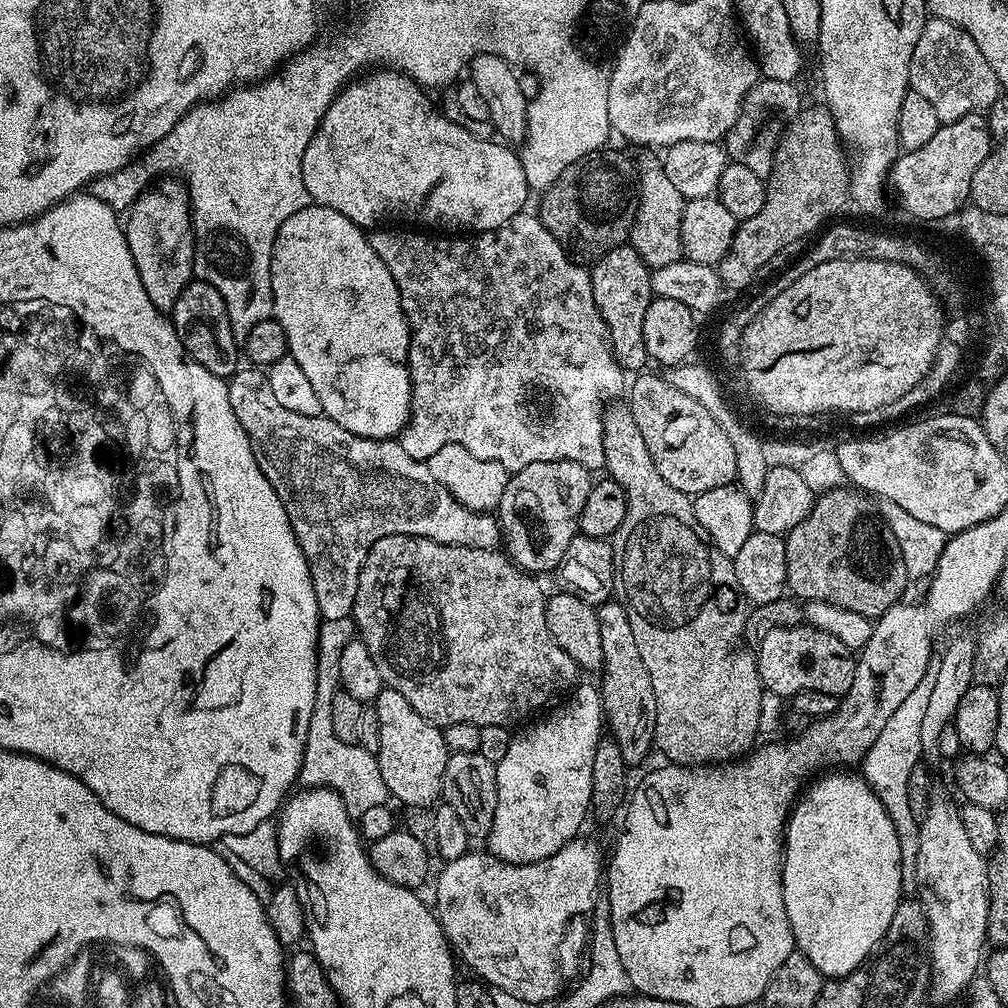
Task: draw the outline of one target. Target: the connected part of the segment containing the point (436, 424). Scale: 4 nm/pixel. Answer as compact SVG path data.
M519 212L510 218L510 222L479 234L429 234L424 230L397 230L392 226L384 226L371 233L374 250L378 258L386 262L386 270L390 270L398 286L402 310L412 328L408 351L408 373L412 379L412 417L398 437L398 443L402 450L406 450L406 454L410 454L410 458L427 462L431 456L438 454L438 450L442 450L442 446L457 444L466 446L466 450L478 458L496 460L509 473L523 472L531 464L541 465L551 460L569 460L589 470L604 468L604 400L625 391L626 372L612 357L608 327L594 302L591 271L569 255L565 245L556 240L550 230L546 230L539 215L532 213L531 216L530 212Z

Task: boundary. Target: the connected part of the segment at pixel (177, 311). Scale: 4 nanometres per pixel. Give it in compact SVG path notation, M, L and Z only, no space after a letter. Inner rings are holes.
M199 278L193 279L170 310L170 319L176 328L176 336L182 342L189 358L206 366L210 374L230 378L242 364L242 352L238 347L238 338L232 333L232 323L226 302L214 286Z

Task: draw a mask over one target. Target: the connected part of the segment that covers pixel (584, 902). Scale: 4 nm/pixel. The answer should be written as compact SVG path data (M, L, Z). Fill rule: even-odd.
M577 838L572 840L558 854L550 854L550 858L542 858L542 862L530 862L529 864L507 864L497 860L495 856L487 851L469 850L462 858L454 858L443 865L444 869L440 872L440 877L436 880L436 904L434 911L439 920L444 936L448 939L449 945L455 953L465 960L473 968L475 975L487 985L495 990L506 990L506 994L514 994L514 998L522 998L526 1002L534 1002L538 1006L547 1005L561 995L560 989L560 964L556 961L556 955L560 952L560 939L564 936L564 931L568 928L568 923L575 916L584 916L597 907L596 891L602 888L602 873L606 868L606 852L600 849L600 844L596 840L583 840Z

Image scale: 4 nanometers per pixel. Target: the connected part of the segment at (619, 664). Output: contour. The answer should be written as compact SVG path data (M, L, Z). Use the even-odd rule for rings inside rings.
M619 599L596 608L596 617L602 630L602 654L604 681L599 681L600 699L604 702L606 728L611 739L617 740L622 758L630 766L640 764L653 751L655 738L655 700L650 686L650 674L638 654L638 642L634 642L634 626L631 625L629 609Z

